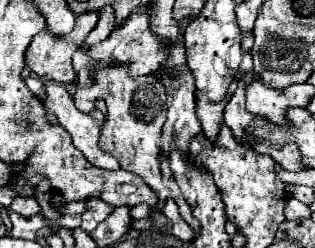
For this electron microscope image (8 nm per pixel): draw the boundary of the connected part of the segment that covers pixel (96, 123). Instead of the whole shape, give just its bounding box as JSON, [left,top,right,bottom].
[43,83,117,169]

